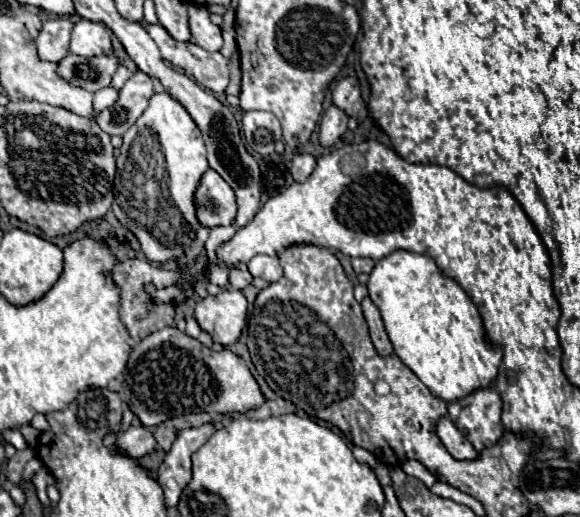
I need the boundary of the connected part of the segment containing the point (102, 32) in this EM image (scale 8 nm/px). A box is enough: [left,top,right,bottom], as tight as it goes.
[70,20,112,56]

